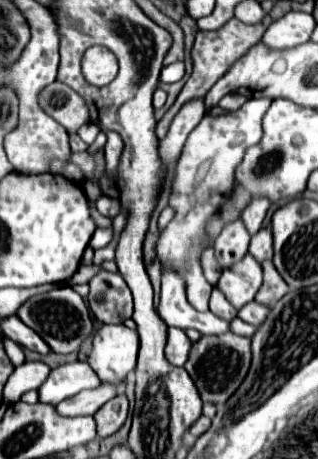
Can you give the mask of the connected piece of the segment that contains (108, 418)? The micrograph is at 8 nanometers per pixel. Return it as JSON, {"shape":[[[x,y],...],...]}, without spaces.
{"shape":[[[120,393],[114,399],[110,399],[110,403],[106,403],[96,411],[94,419],[98,425],[98,437],[104,439],[114,435],[124,425],[126,415],[128,415],[128,399],[124,393]]]}

